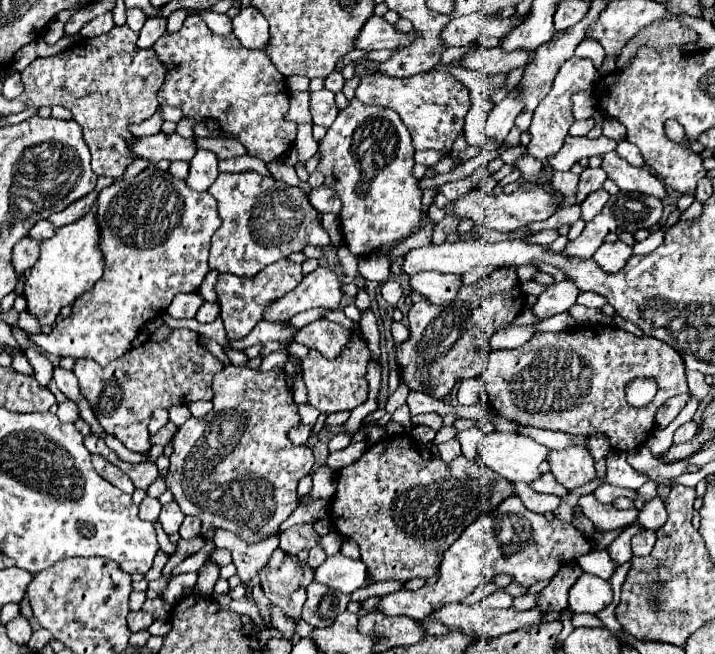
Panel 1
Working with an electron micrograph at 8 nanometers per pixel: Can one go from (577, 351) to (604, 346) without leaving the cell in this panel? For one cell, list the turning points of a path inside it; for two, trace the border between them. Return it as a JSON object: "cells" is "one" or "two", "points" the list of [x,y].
{"cells":"one","points":[[591,346]]}

